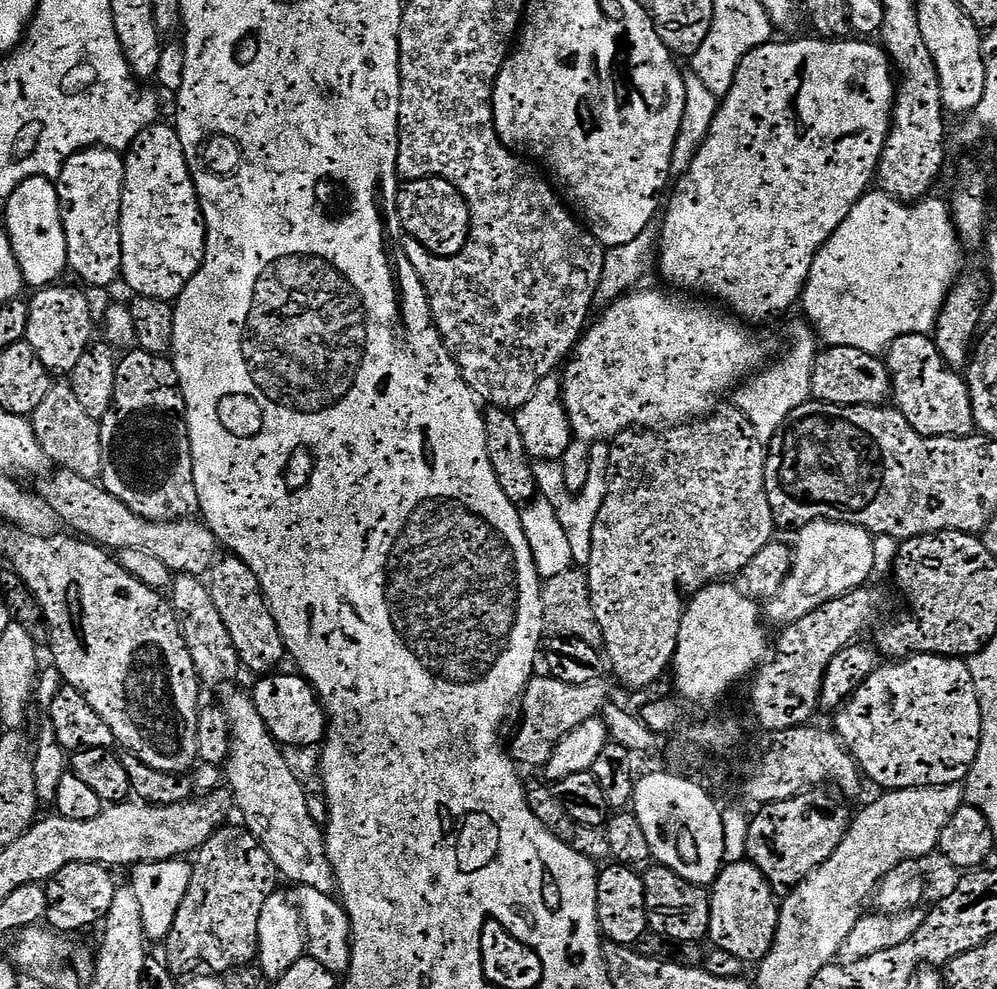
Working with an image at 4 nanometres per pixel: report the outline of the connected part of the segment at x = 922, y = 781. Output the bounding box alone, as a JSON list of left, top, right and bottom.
[835,654,980,790]

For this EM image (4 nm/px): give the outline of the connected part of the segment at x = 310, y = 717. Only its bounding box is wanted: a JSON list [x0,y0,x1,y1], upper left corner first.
[250,674,328,749]

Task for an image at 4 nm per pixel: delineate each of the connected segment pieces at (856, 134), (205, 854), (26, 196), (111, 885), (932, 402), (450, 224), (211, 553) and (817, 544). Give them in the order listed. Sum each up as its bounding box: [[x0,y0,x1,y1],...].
[[658,38,894,326],[166,826,278,954],[2,176,69,290],[46,862,118,934],[887,335,977,436],[396,178,472,256],[38,470,218,578],[766,522,874,626]]

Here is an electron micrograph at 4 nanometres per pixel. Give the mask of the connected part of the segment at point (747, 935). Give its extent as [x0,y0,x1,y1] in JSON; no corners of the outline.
[707,862,780,966]

